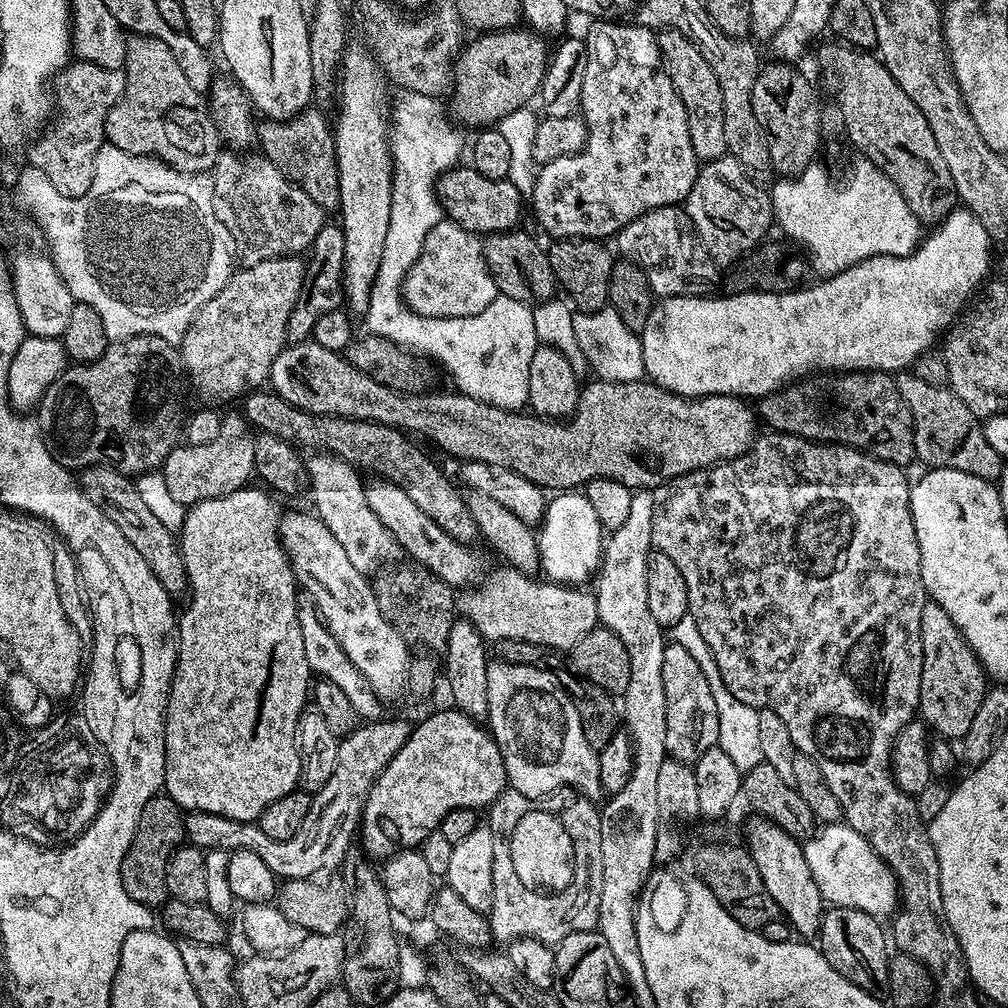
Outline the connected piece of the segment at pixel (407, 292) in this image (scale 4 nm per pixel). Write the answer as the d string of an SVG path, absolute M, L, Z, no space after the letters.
M436 225L424 236L420 245L424 253L415 260L409 271L405 271L401 279L401 299L412 296L412 300L407 303L408 308L424 317L470 317L480 314L499 295L496 283L485 265L483 237L469 234L464 228L444 227Z

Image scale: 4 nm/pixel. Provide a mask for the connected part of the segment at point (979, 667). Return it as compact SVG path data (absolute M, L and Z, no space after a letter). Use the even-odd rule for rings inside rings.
M922 606L922 619L924 620L924 631L920 633L922 638L922 682L920 683L920 706L918 709L919 719L927 725L929 722L938 724L937 737L947 738L952 732L952 726L958 724L958 696L984 696L986 691L986 672L985 665L972 652L972 648L967 642L958 640L958 626L942 610L942 606L928 608ZM952 682L952 688L950 688ZM934 694L934 698L932 698ZM952 694L952 706L930 706L930 704L948 704ZM946 720L946 722L944 722Z

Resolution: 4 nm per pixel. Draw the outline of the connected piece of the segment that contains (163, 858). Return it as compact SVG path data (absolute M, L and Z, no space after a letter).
M152 794L141 806L141 816L132 835L130 846L124 855L121 868L122 886L126 894L139 904L145 904L149 910L156 910L169 899L166 890L166 862L172 853L185 843L185 813L166 794Z

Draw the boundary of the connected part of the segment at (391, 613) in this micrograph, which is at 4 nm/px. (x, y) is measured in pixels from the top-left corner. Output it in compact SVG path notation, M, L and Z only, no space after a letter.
M399 559L381 563L371 577L378 610L382 610L384 617L413 645L429 644L432 648L443 649L451 626L458 619L453 585L442 582L438 574L416 560Z

